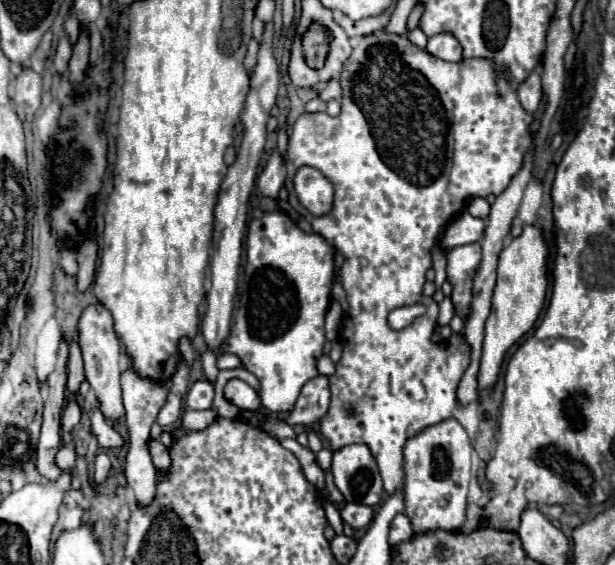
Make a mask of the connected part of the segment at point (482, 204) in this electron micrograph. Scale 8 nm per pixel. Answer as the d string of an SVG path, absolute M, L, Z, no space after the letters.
M474 198L470 200L468 208L466 208L474 218L480 218L480 220L486 220L488 214L490 214L490 204L486 198Z

